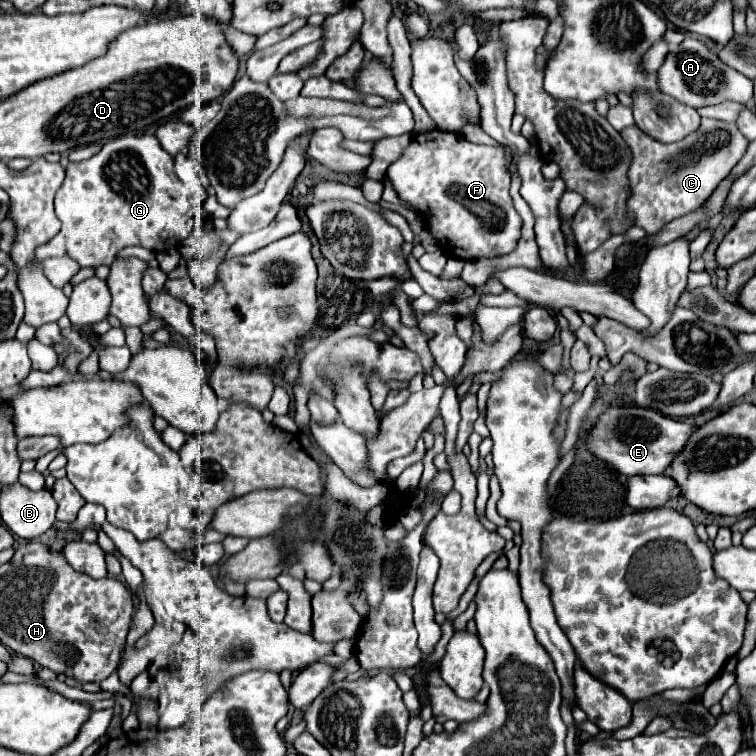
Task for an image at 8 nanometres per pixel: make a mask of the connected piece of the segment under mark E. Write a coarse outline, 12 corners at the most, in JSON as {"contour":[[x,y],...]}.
{"contour":[[646,407],[598,417],[588,447],[624,475],[656,475],[694,425]]}

